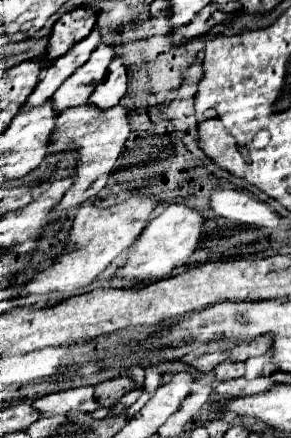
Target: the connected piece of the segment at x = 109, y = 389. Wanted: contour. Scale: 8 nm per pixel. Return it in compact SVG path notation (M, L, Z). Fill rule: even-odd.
M118 377L118 379L112 379L112 381L104 381L100 385L96 385L96 391L94 391L94 399L98 399L98 403L102 407L110 407L112 401L118 401L124 393L128 393L130 389L134 389L134 383L132 379L128 377Z

